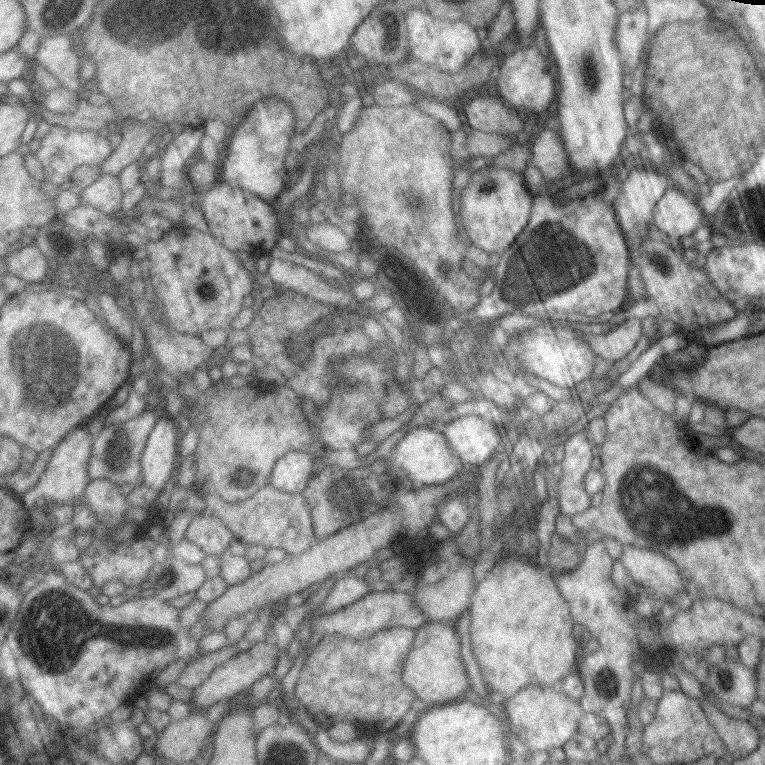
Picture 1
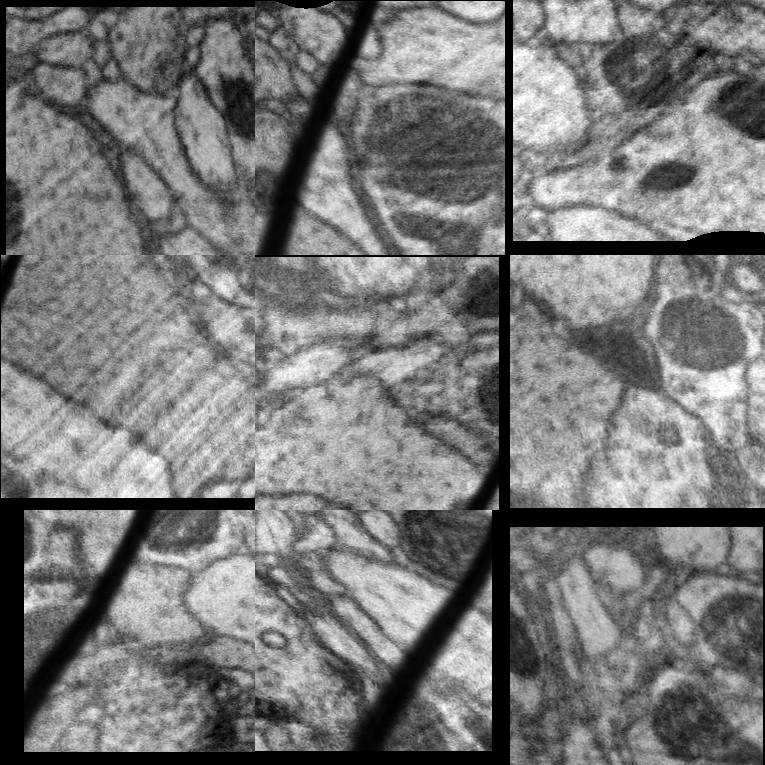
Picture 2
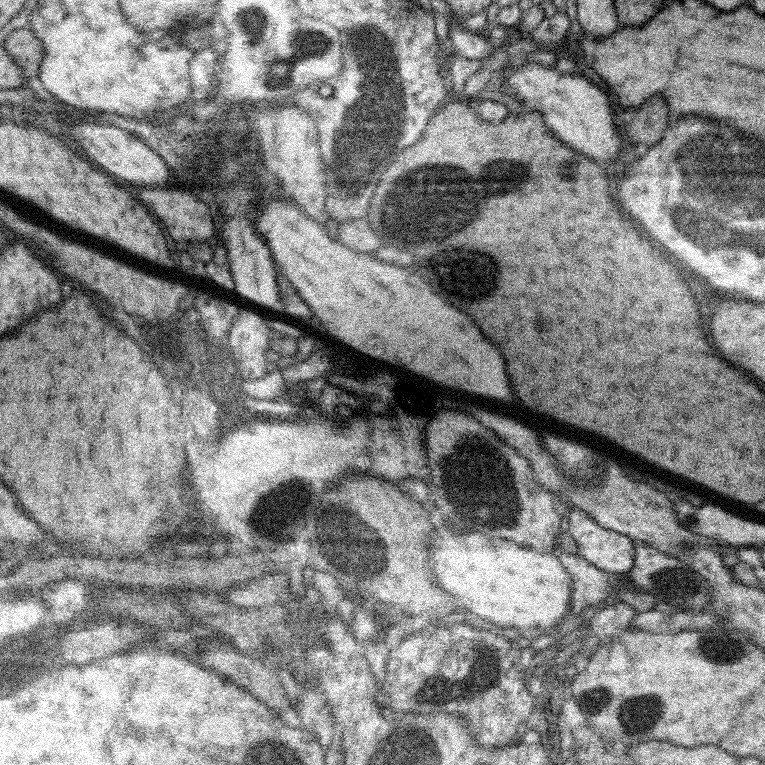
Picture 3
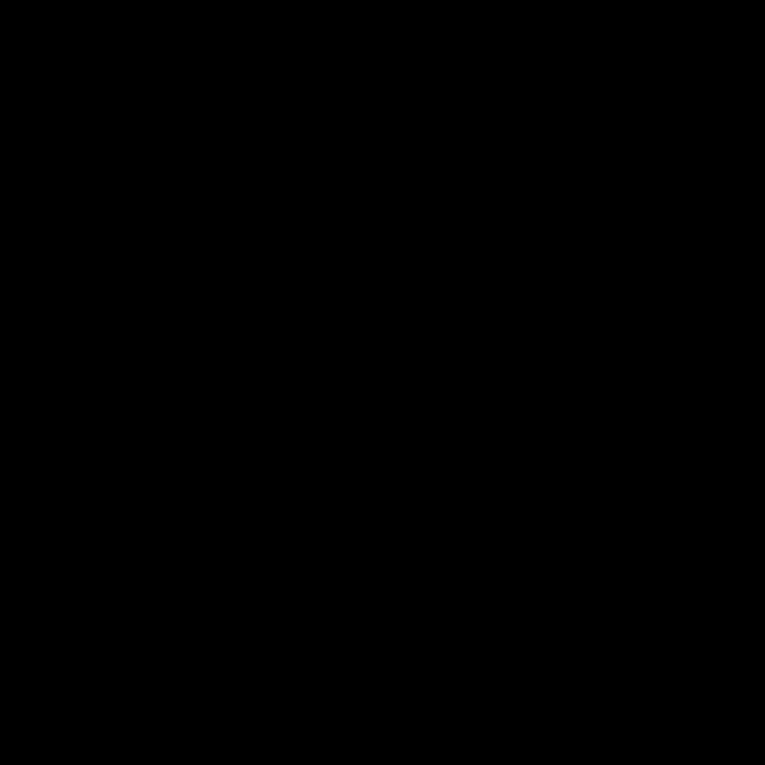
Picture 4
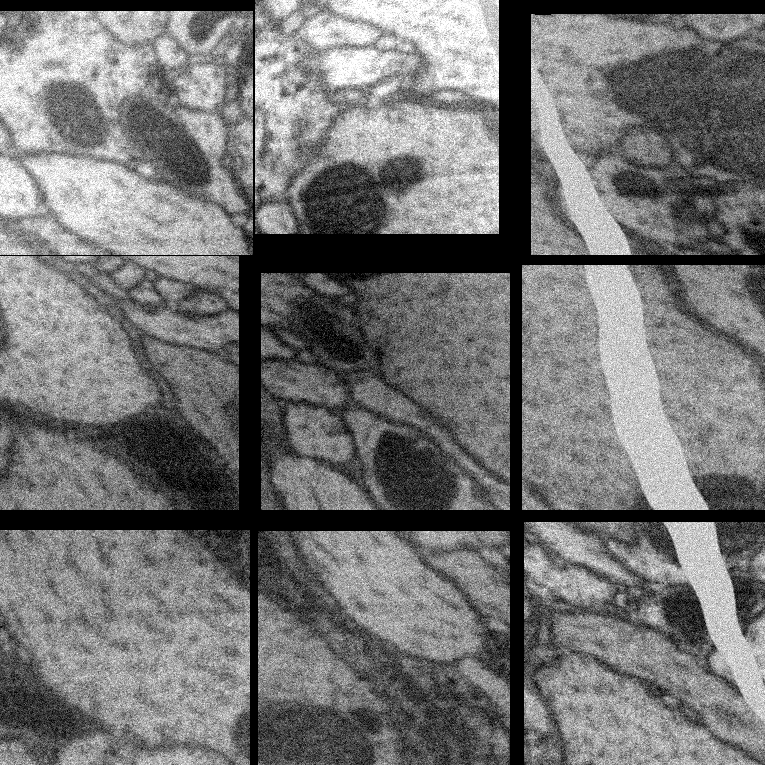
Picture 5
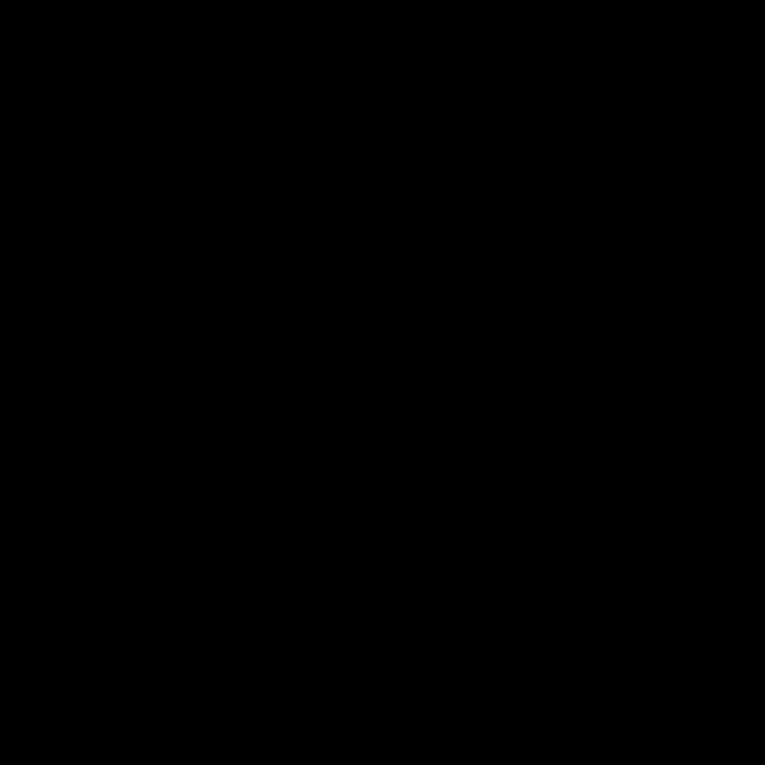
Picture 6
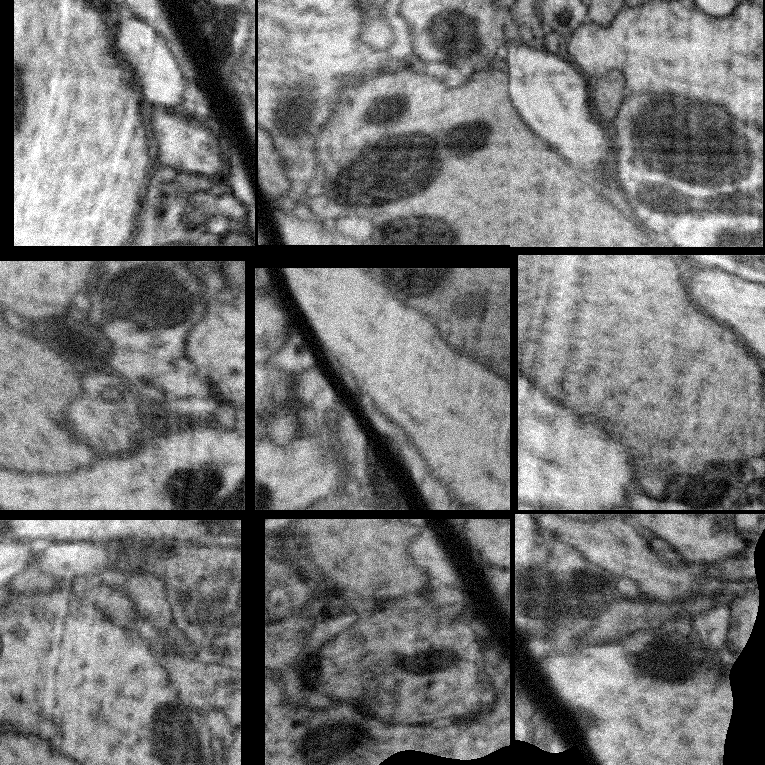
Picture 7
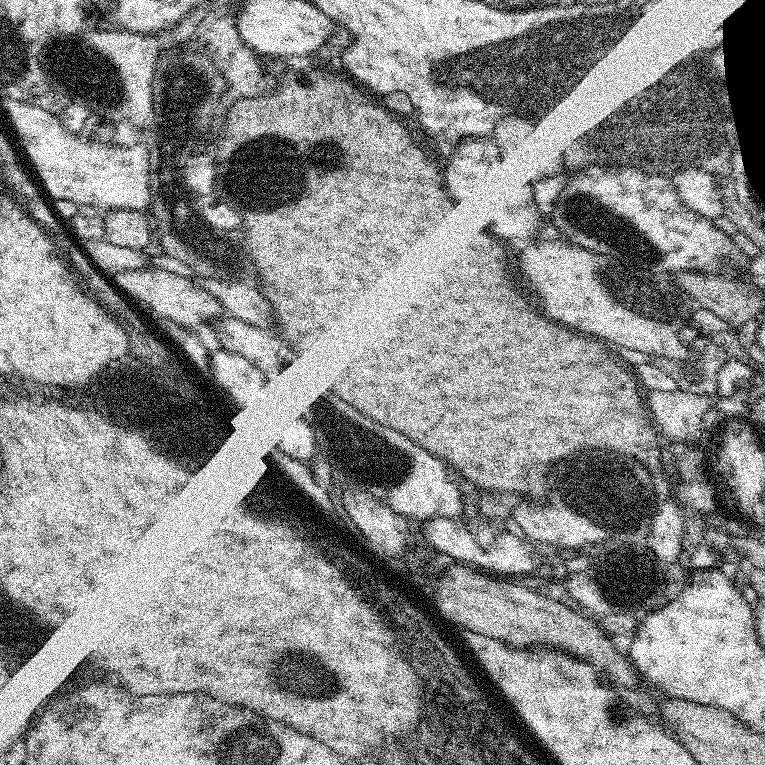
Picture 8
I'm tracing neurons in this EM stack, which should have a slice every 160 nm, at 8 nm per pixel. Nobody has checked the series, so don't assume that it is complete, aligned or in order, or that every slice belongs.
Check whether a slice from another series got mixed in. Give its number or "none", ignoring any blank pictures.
1

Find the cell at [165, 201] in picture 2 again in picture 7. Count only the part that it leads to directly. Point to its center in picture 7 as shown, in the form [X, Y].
[140, 43]

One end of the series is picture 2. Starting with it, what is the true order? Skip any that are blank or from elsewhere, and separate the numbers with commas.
2, 7, 3, 5, 8

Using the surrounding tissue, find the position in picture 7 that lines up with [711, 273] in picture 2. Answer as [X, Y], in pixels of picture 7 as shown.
[203, 212]

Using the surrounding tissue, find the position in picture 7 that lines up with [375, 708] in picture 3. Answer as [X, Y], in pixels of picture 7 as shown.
[301, 684]

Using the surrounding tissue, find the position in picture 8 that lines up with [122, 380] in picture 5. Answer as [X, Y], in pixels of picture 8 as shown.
[68, 313]

